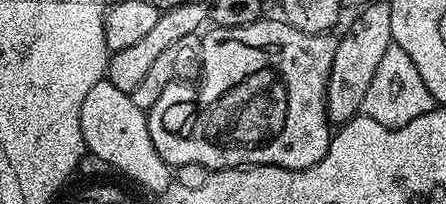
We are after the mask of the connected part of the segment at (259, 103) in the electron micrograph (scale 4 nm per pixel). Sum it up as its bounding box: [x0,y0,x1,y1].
[147,18,337,170]

